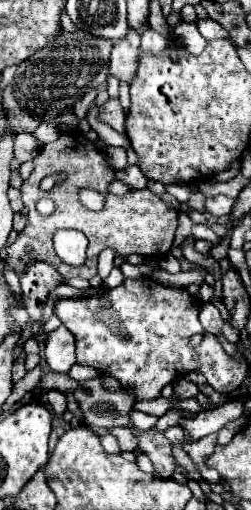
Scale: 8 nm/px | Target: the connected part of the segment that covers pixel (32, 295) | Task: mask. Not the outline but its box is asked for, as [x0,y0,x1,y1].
[20,261,62,321]

